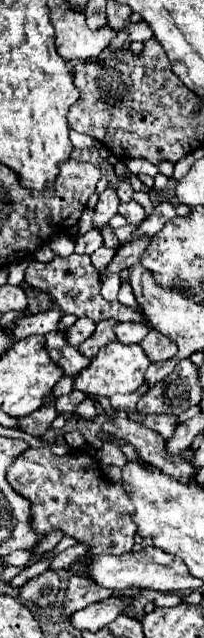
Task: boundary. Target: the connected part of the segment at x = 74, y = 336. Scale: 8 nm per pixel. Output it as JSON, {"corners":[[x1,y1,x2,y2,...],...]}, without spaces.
{"corners":[[79,318,79,320,67,330,67,340,69,340,69,344,79,346,79,344,85,342,93,332,95,332,95,322,91,322,91,318]]}

